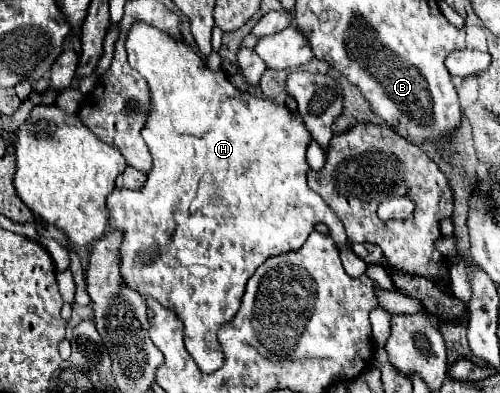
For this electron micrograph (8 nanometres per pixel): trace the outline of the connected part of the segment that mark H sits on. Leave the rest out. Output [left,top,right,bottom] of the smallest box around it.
[108,21,348,373]

